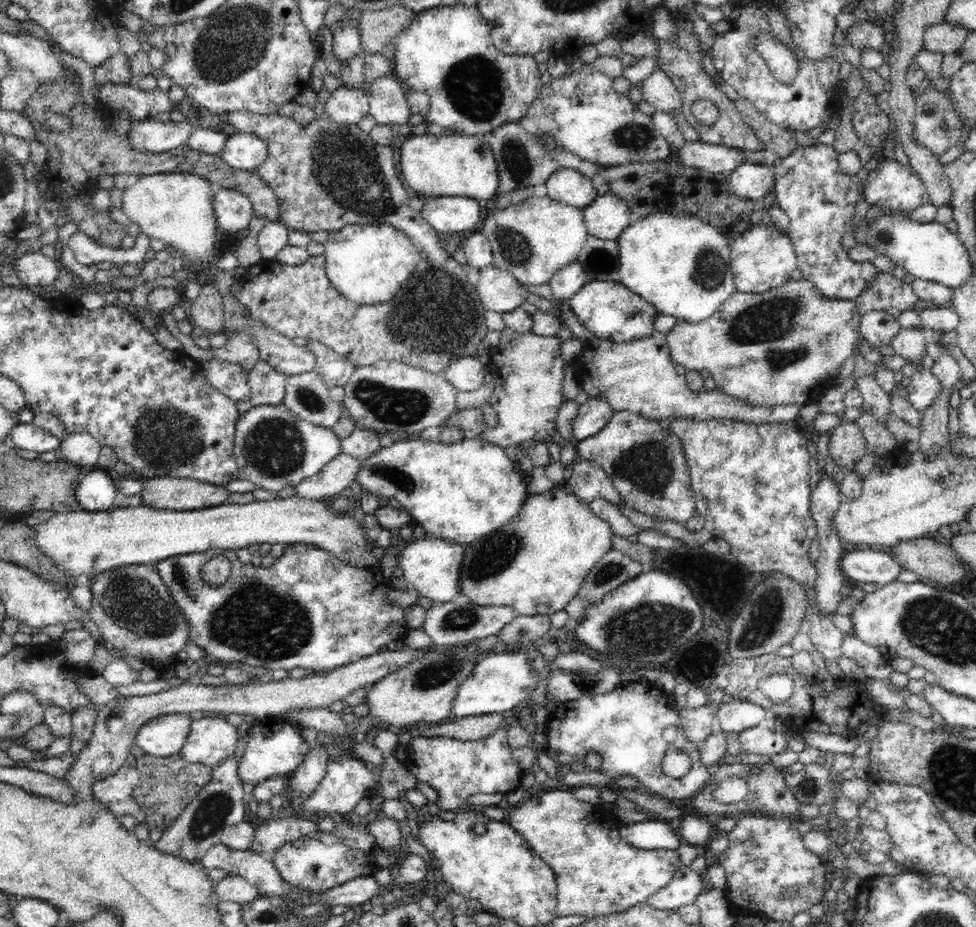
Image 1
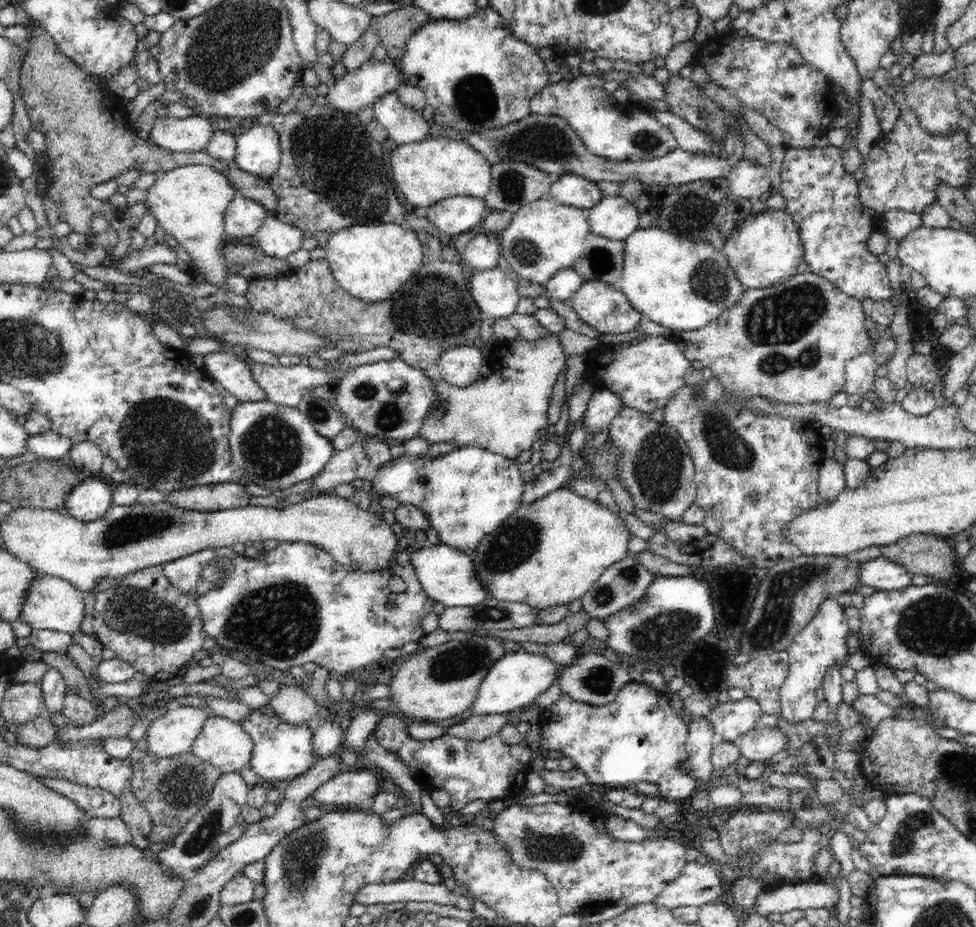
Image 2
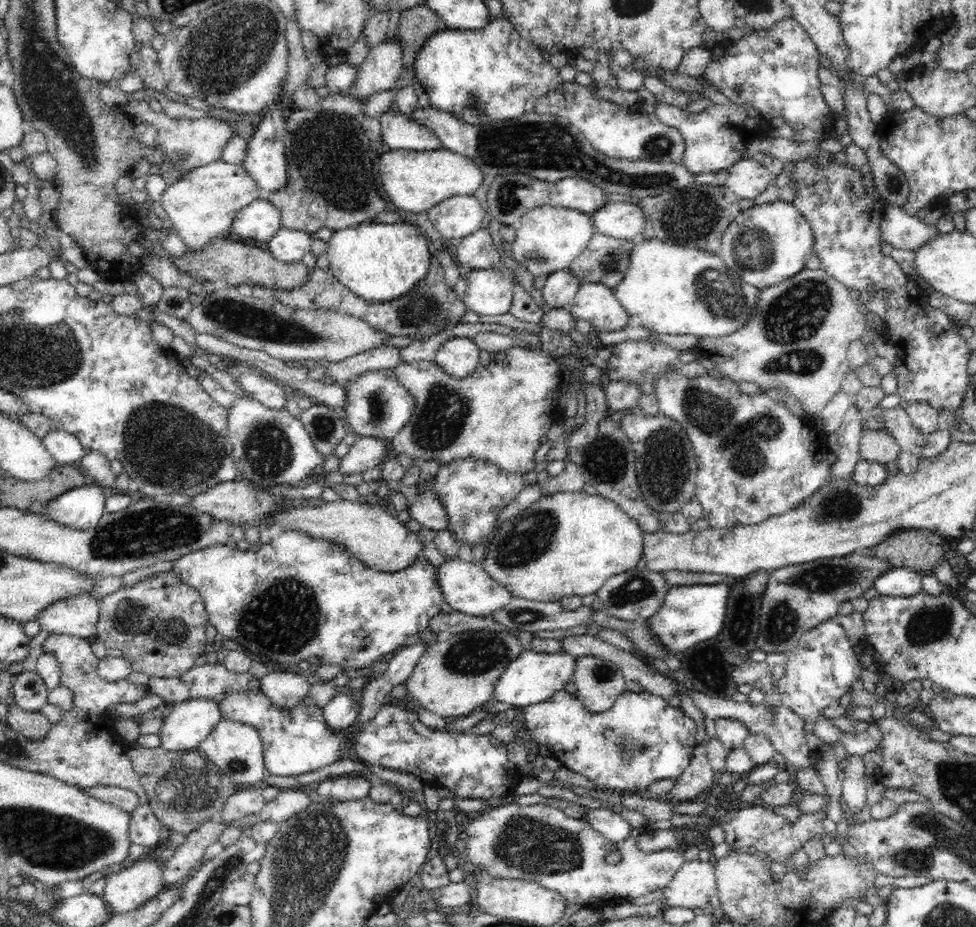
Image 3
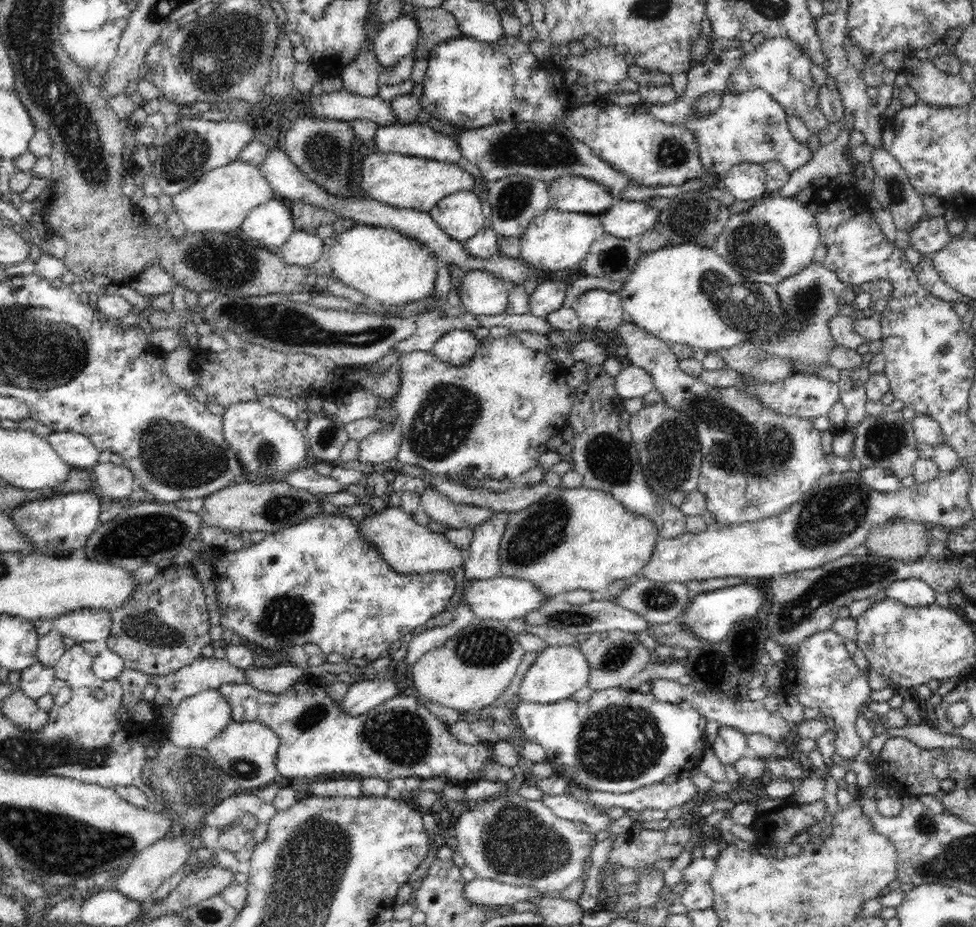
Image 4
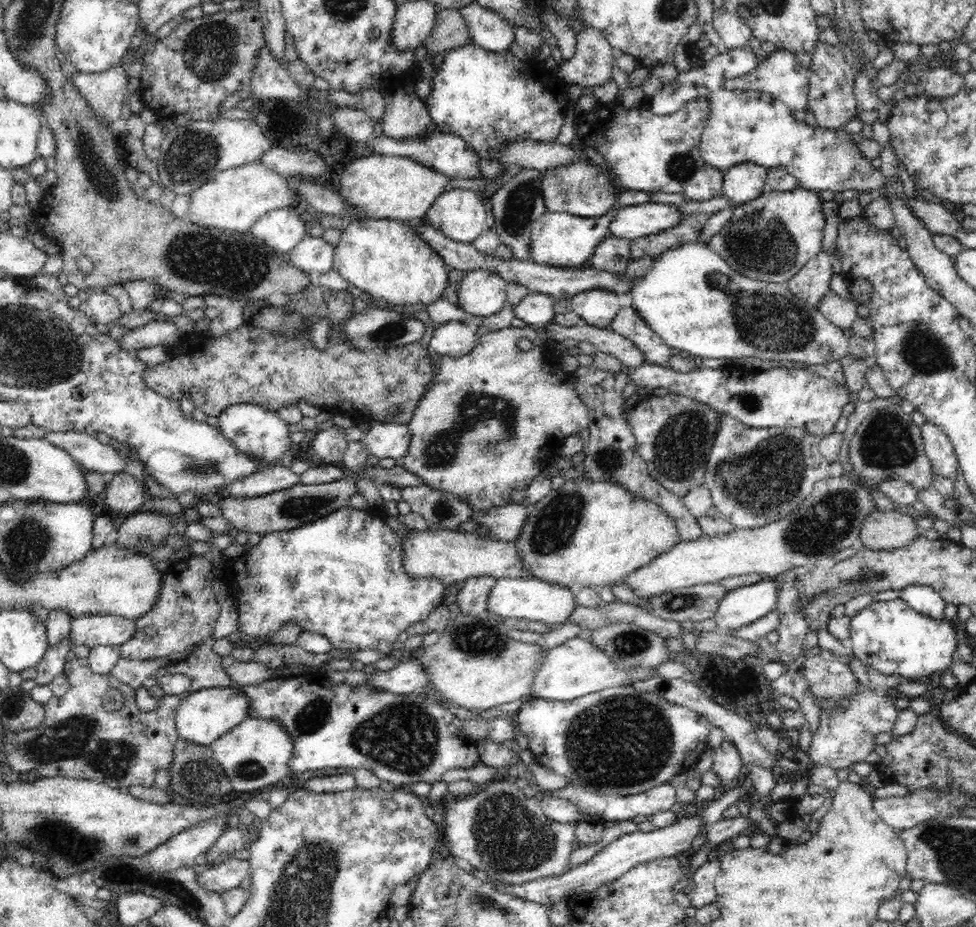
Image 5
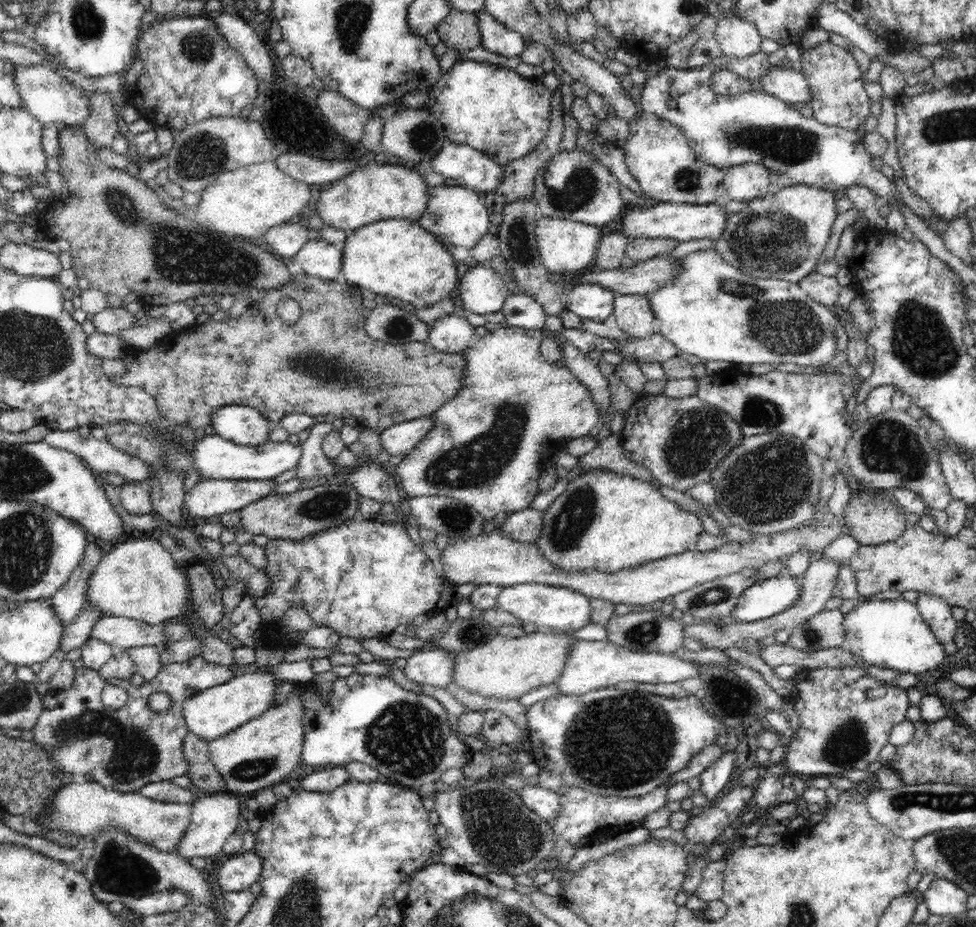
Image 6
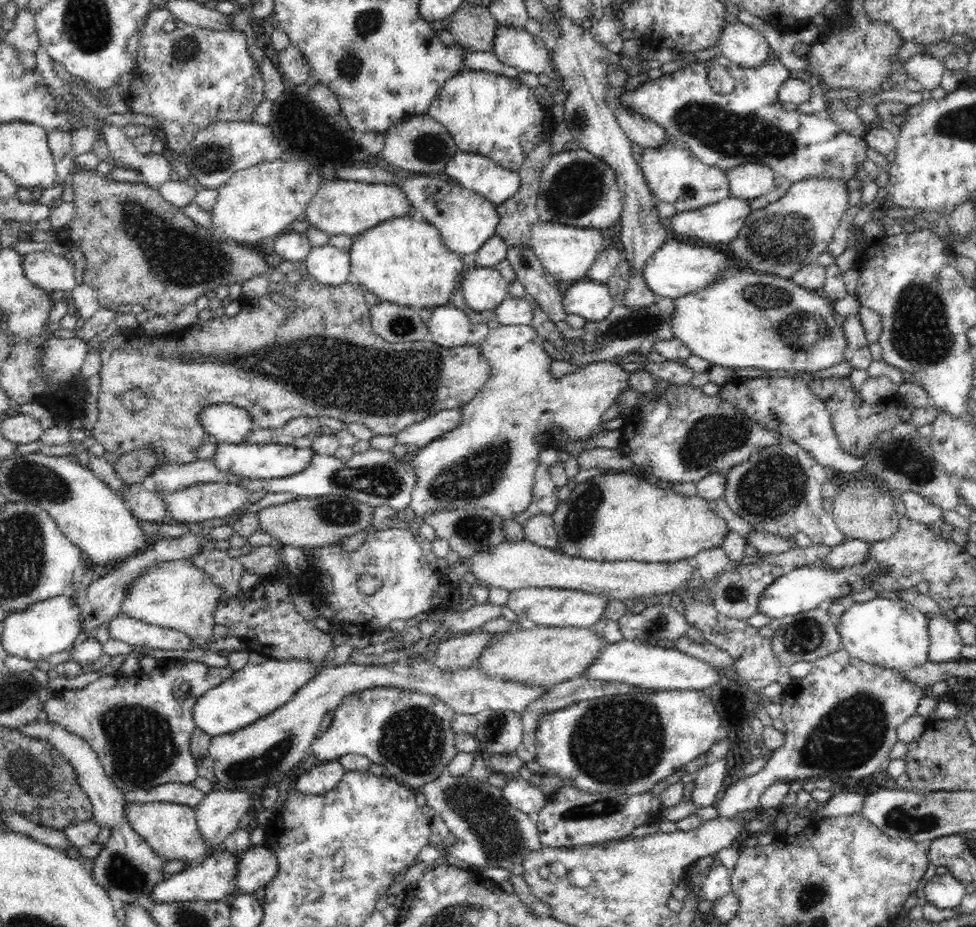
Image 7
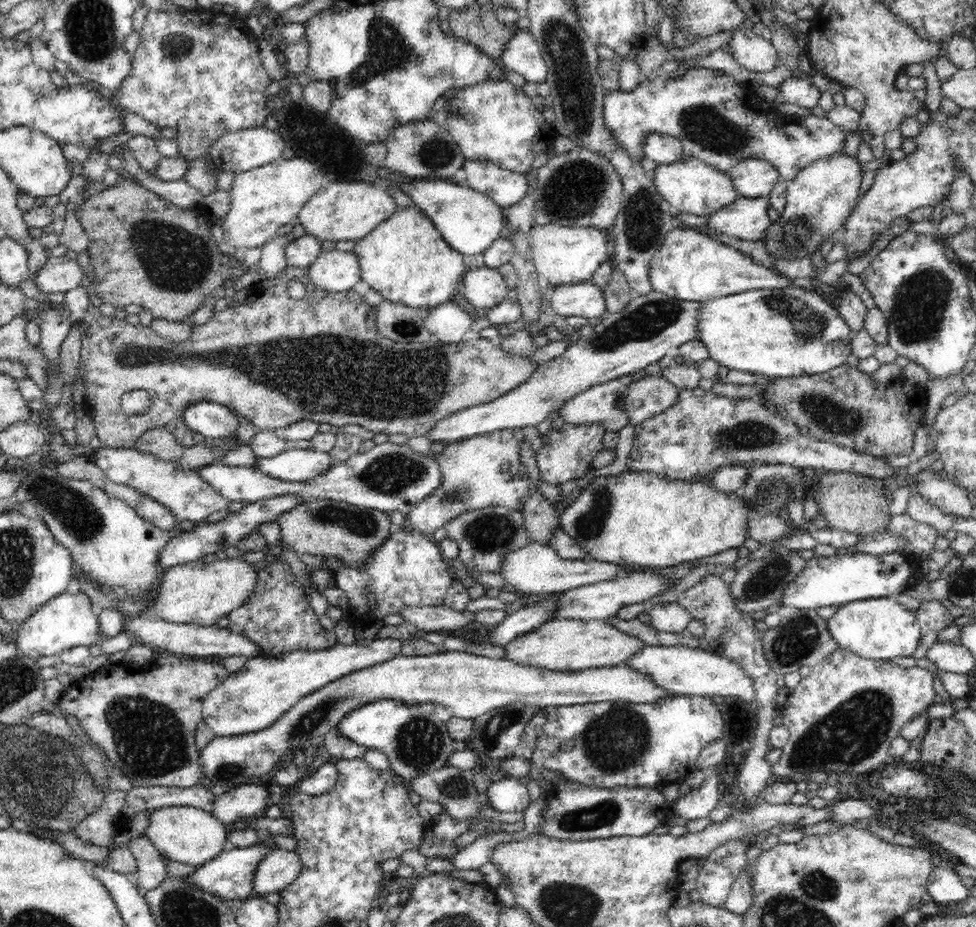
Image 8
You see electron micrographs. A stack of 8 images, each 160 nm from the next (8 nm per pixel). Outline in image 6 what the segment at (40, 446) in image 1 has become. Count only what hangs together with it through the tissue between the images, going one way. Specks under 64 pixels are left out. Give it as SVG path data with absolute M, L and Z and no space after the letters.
M49 430L43 440L50 446L72 451L96 473L110 472L136 482L147 482L151 475L147 462L114 448L106 439L84 438L77 430Z

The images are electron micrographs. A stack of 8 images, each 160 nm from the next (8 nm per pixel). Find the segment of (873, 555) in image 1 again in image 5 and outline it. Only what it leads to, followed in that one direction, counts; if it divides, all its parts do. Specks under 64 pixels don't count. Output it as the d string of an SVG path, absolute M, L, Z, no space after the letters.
M908 586L900 590L899 598L919 614L933 620L948 620L945 616L947 603L930 586Z

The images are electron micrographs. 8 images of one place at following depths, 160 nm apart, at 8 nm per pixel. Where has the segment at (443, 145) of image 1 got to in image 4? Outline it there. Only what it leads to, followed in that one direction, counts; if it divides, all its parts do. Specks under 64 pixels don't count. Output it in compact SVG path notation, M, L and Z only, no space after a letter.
M370 154L362 162L362 188L358 194L377 200L385 205L392 205L397 209L410 209L429 212L436 203L448 194L460 190L472 191L475 178L459 164L438 162L428 158L404 156L402 154Z

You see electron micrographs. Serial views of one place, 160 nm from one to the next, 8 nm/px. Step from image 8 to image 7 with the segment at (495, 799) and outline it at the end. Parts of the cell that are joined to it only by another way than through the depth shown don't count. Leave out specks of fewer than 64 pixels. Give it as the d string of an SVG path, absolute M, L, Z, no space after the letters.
M509 777L502 789L502 795L510 806L531 816L537 815L548 802L541 787L517 777Z

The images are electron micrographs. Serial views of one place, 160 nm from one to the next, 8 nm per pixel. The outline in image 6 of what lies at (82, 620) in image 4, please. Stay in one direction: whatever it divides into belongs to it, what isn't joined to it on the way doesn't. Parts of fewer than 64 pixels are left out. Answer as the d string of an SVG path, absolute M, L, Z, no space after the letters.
M107 615L94 624L90 639L110 644L119 651L142 646L160 647L164 642L168 642L160 625L154 626L130 618Z

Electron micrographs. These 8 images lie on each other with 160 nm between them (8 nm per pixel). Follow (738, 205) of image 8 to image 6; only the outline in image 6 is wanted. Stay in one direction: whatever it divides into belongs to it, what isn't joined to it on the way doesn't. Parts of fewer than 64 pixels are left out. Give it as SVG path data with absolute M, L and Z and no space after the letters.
M659 201L652 207L631 206L626 208L620 219L622 221L621 234L631 240L636 238L664 238L674 239L679 243L707 238L714 244L720 240L728 224L730 214L724 212L724 204L689 205L680 203L665 203Z

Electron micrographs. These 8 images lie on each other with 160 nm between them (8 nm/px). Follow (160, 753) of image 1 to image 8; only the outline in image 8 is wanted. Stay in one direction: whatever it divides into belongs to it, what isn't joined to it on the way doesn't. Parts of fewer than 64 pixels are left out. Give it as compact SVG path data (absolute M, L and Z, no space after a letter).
M374 639L367 646L336 644L327 650L293 651L276 657L262 654L248 659L242 670L229 675L204 698L202 721L217 737L236 737L264 731L294 708L302 697L355 670L367 669L396 658L402 646L400 640Z

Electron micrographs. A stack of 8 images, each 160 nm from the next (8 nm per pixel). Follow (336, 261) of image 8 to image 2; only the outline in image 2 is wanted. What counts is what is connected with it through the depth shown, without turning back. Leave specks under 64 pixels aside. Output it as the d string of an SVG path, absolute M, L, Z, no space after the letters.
M271 215L264 219L264 224L254 238L258 247L268 256L285 259L289 254L301 248L306 233L294 226L283 224L278 217Z

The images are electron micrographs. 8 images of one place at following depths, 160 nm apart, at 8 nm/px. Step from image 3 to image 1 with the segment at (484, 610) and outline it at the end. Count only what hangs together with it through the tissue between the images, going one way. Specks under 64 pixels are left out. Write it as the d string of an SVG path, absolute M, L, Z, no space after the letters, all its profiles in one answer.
M425 537L413 539L397 558L398 565L404 571L403 579L409 586L420 592L420 597L429 598L434 604L452 602L462 596L460 591L460 568L464 558L463 545L439 538Z

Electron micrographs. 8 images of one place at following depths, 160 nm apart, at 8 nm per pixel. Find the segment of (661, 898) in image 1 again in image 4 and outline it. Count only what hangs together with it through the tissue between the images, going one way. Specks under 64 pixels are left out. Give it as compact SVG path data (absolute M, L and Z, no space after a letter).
M698 858L692 860L682 872L682 882L686 888L676 898L688 911L713 908L713 890L711 880L715 869L715 860Z

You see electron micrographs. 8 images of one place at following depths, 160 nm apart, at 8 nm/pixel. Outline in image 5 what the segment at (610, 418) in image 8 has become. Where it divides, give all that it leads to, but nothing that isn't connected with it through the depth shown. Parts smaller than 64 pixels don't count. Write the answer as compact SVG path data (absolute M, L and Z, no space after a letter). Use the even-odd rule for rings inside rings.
M526 325L521 328L505 327L499 331L486 330L483 335L477 336L476 346L474 346L470 354L464 354L460 358L440 356L436 353L432 353L431 356L433 356L431 367L436 376L432 378L432 382L429 383L425 393L420 397L412 413L412 418L406 424L410 431L411 441L408 452L401 458L402 466L408 469L410 473L420 477L426 486L430 486L432 489L448 491L456 495L460 500L468 502L472 509L496 508L497 506L512 503L511 494L514 490L516 488L520 488L523 491L526 490L532 480L558 456L557 451L562 440L567 436L572 436L588 428L589 412L587 406L576 394L572 376L561 368L559 362L561 356L543 346L542 336L535 328ZM522 338L528 338L533 342L530 350L518 349L518 340Z

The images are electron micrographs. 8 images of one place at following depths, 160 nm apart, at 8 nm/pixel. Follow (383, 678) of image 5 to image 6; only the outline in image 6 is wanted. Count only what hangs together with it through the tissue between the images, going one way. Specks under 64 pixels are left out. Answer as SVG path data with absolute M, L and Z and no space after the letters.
M442 649L418 650L407 659L403 673L410 682L446 688L454 672L454 655Z

